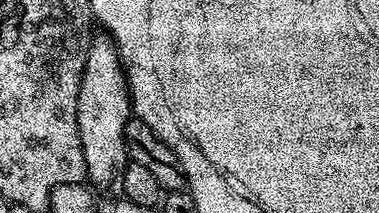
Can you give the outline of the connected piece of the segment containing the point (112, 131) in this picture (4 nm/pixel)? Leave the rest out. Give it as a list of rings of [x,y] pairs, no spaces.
[[[97,34],[88,50],[78,93],[78,133],[82,137],[82,153],[86,157],[87,182],[97,196],[123,196],[122,177],[130,162],[124,144],[124,130],[131,115],[132,98],[128,95],[128,78],[124,76],[124,66],[120,60],[118,49],[107,34]]]

